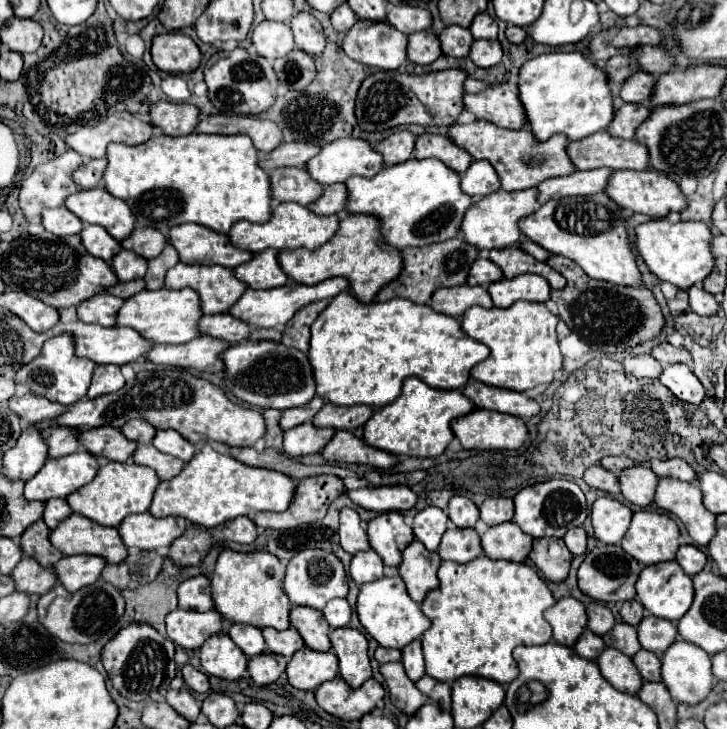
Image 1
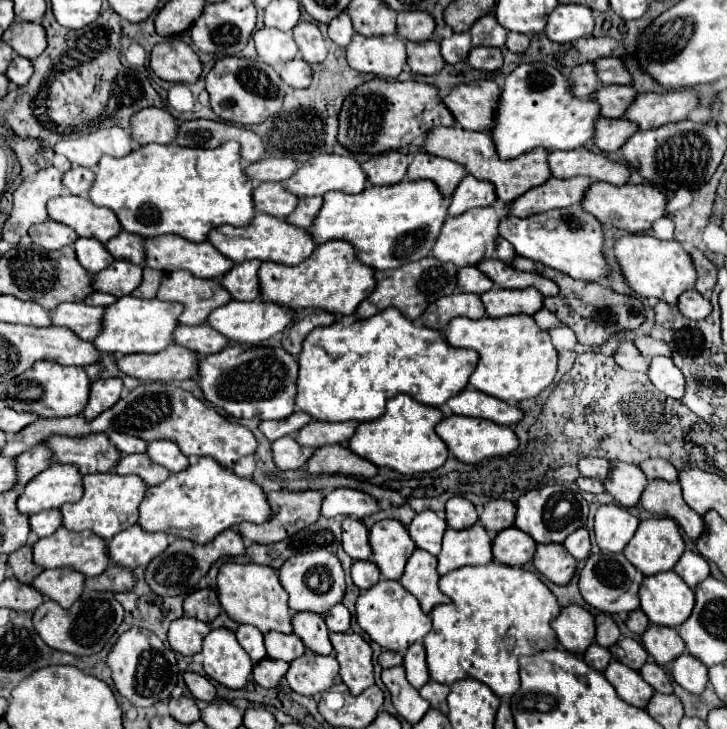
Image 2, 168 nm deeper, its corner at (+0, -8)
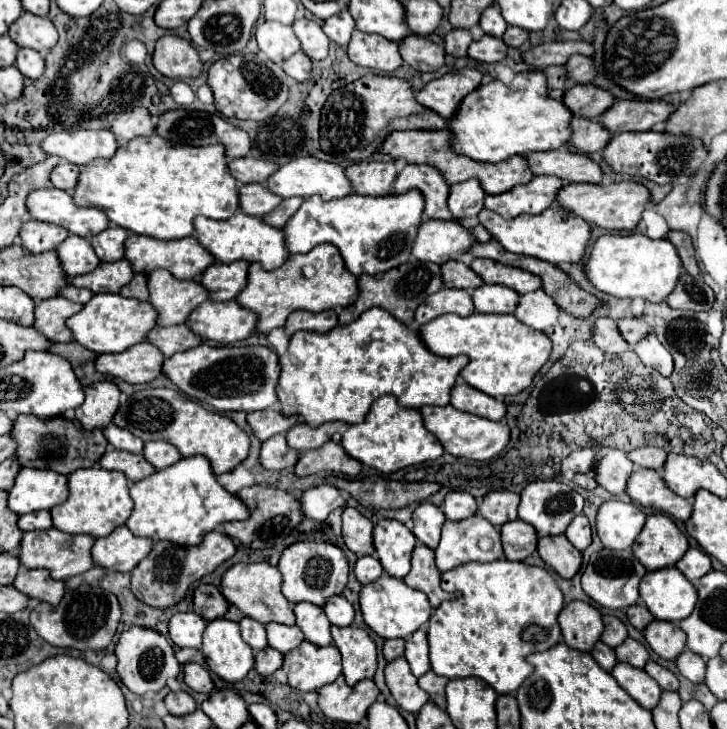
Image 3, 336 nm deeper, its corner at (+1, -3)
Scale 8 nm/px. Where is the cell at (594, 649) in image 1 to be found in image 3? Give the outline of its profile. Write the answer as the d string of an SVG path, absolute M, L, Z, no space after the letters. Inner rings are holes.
M601 641L595 643L591 655L593 655L593 659L595 659L605 671L611 671L611 669L615 667L615 663L617 663L617 659L615 659L615 651L613 651L611 647L607 647L605 643L601 643Z

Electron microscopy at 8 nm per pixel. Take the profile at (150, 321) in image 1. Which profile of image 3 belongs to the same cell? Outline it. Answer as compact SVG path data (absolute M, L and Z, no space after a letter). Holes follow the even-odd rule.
M101 293L93 295L93 299L83 307L83 311L75 313L73 317L67 319L67 327L73 331L73 339L81 343L83 347L95 351L95 353L121 353L141 341L147 341L149 331L157 325L157 311L149 303L141 303L139 299L127 299L115 293Z

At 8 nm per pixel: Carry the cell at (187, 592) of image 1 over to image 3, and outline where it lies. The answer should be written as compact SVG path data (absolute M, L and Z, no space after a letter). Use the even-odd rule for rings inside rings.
M199 585L193 593L193 611L205 621L213 621L227 613L229 603L223 599L223 593L213 585Z

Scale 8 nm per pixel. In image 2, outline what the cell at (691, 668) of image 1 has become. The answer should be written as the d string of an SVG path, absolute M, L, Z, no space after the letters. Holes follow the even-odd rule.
M682 654L678 660L674 660L672 678L688 692L702 694L708 684L708 668L694 656Z

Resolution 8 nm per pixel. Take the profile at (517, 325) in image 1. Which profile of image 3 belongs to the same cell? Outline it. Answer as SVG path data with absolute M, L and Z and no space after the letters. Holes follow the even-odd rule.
M449 313L419 327L419 333L427 349L441 357L455 357L463 353L469 355L471 361L461 371L461 377L471 387L491 397L507 397L525 391L551 357L549 337L541 331L533 331L515 315L473 313L469 317L459 317Z

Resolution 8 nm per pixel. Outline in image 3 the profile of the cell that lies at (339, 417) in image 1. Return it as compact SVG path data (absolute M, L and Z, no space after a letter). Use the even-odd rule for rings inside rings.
M295 423L291 427L291 431L287 433L287 443L291 449L305 453L309 449L319 449L321 445L325 445L327 441L331 441L331 435L339 431L339 427L343 427L345 423L325 423L321 427L305 427L305 423Z

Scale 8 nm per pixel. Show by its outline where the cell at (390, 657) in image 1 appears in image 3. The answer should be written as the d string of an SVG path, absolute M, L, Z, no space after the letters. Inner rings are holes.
M389 639L383 645L383 657L387 661L393 661L405 653L405 641L403 639Z

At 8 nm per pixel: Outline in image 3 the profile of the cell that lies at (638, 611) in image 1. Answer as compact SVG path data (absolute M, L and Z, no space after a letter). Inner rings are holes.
M637 603L637 605L633 605L633 607L627 609L627 619L629 619L629 623L631 623L635 629L643 631L643 627L647 627L649 621L653 621L653 615L649 613L649 609L647 609L645 605Z

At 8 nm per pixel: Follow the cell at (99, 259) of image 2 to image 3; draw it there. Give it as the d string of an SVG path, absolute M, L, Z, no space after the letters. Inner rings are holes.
M69 235L57 247L57 253L59 253L63 269L69 277L89 273L89 271L97 269L97 265L101 263L97 259L97 255L93 255L93 247L89 247L89 241L85 237L77 237L77 235Z

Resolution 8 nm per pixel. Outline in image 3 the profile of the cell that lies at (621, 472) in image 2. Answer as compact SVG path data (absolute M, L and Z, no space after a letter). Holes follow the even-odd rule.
M601 447L597 451L595 463L595 479L601 487L605 487L613 495L625 493L629 475L633 473L633 461L619 449Z

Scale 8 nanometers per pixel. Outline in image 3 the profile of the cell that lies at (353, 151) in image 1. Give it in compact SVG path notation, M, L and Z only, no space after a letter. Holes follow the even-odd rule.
M301 157L301 159L293 159L285 165L281 165L269 179L267 179L267 187L281 195L283 199L287 197L311 197L311 195L321 195L323 199L337 199L337 197L345 197L351 193L349 187L349 179L345 179L345 169L339 163L331 163L331 161L319 161L315 157Z

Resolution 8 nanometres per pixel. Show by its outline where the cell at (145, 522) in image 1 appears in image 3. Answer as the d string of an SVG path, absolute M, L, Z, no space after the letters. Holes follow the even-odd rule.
M125 525L117 527L111 535L101 537L93 545L93 561L105 569L133 571L153 547L153 539L133 535Z

